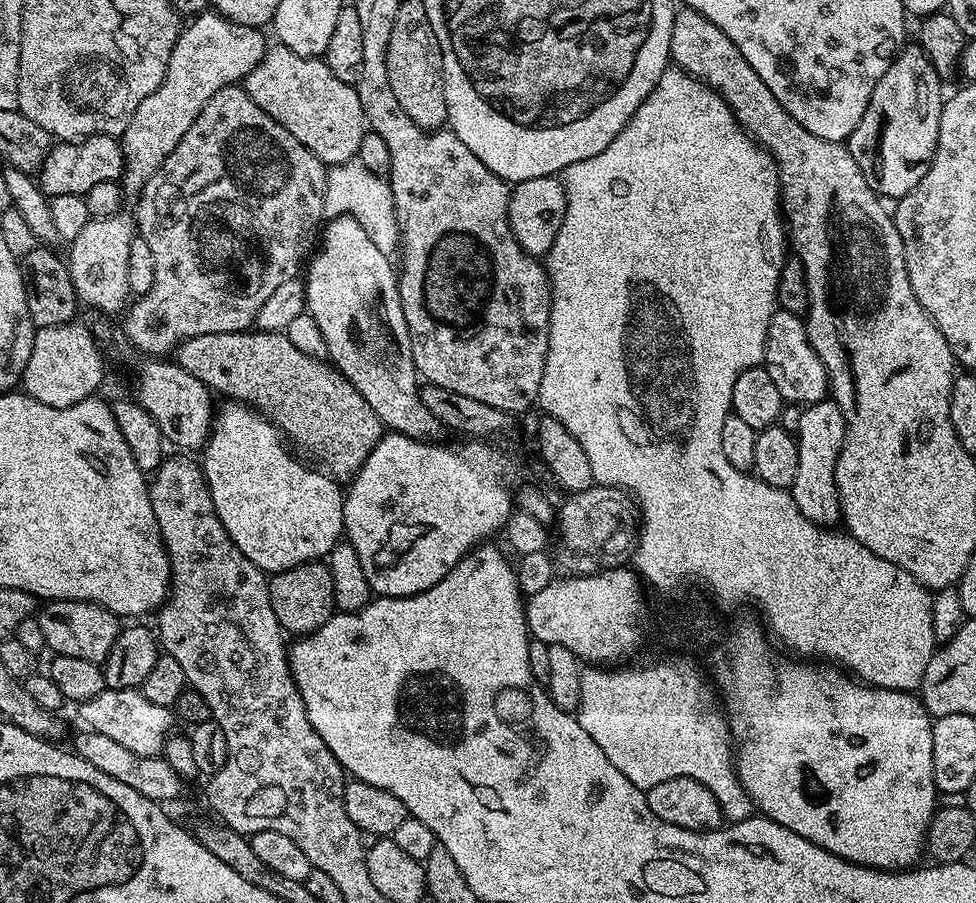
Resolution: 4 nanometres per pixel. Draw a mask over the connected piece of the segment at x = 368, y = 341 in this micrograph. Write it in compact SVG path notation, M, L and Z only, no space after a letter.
M333 216L323 225L318 247L311 260L307 265L308 276L304 280L306 312L314 318L314 322L318 322L318 330L322 330L322 338L328 347L327 359L336 371L352 383L354 390L366 398L385 429L400 432L415 440L439 437L436 435L442 432L442 426L438 418L434 418L434 414L422 406L418 373L412 361L410 334L402 314L398 272L393 261L392 264L388 261L391 260L389 253L378 250L378 246L370 242L370 234L362 230L353 216Z

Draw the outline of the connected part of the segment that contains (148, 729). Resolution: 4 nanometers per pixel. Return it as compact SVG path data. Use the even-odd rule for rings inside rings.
M105 688L102 694L94 694L89 700L79 701L78 708L80 708L80 720L84 723L81 725L85 729L98 734L106 734L106 738L111 738L113 742L126 746L126 750L134 750L134 754L159 757L164 751L164 743L173 731L174 713L172 709L154 706L154 702L150 702L150 698L146 698L143 691L135 688Z

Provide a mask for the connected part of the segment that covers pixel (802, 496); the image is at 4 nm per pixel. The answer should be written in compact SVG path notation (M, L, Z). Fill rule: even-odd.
M825 398L803 409L794 427L798 446L798 472L790 489L798 510L811 524L836 526L841 523L840 499L836 489L836 463L844 441L844 419L835 400Z

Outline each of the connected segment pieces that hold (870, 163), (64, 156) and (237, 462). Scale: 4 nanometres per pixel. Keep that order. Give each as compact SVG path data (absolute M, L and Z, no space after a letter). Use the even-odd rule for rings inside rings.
M905 46L897 52L891 66L882 74L878 86L874 86L874 94L866 106L866 114L862 114L862 122L853 130L846 141L848 152L858 162L858 170L862 170L862 178L875 190L881 198L899 198L910 194L928 169L928 162L936 153L938 142L938 126L942 118L945 97L940 96L942 81L934 70L934 66L926 54L918 46Z
M85 136L78 140L53 143L38 173L38 183L45 196L86 195L98 182L119 181L124 174L124 146L115 136Z
M224 402L221 408L219 405L214 412L212 430L208 433L208 439L204 441L202 455L204 455L204 460L202 459L204 481L208 484L210 498L214 502L214 510L226 530L226 534L230 534L234 546L238 546L238 550L242 550L242 554L246 554L246 558L250 558L250 562L254 562L254 566L258 566L266 574L275 574L287 568L305 564L311 560L327 557L330 549L341 539L342 533L344 532L345 497L341 485L319 467L311 466L312 468L307 468L307 466L303 464L305 461L286 443L285 437L282 435L280 429L277 428L272 421L267 420L265 416L261 416L256 409L249 408L248 405L243 402Z

